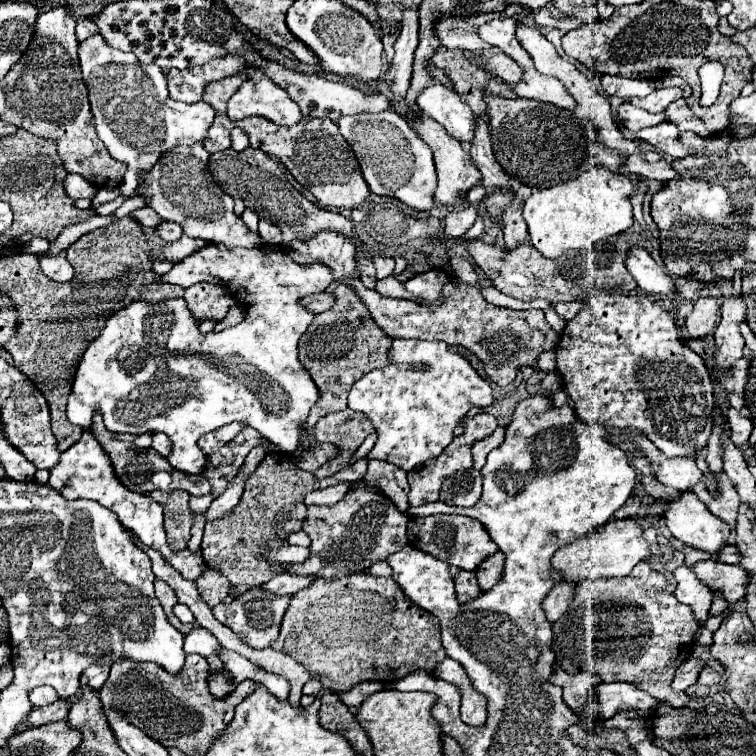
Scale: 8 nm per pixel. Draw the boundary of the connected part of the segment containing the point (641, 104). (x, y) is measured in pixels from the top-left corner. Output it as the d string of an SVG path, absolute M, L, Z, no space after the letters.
M672 86L672 88L658 88L658 90L654 90L652 94L648 94L644 98L632 98L630 104L634 104L638 108L644 108L644 110L656 114L656 112L666 110L666 106L670 102L678 100L678 98L682 98L682 88Z

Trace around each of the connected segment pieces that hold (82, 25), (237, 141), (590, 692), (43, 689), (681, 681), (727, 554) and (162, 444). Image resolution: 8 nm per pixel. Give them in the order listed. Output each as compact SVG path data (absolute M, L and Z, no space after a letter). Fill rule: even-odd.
M84 16L78 18L78 26L76 26L76 38L78 38L78 42L86 40L88 36L92 36L96 32L98 32L98 26L96 26L96 22L92 18L84 18Z
M234 128L234 132L232 132L232 148L234 148L234 150L244 150L244 148L248 148L248 146L250 146L250 144L248 144L246 132L240 130L240 128Z
M556 668L550 682L562 686L564 688L564 702L574 712L580 712L588 704L588 700L594 700L594 688L600 684L600 678L592 672L568 674L562 668Z
M40 686L40 688L34 688L30 692L30 698L32 698L32 704L34 706L46 706L50 702L56 702L58 700L58 694L50 686Z
M688 658L688 660L684 660L684 662L678 666L676 674L674 674L672 690L676 690L676 692L684 692L688 686L696 684L698 674L700 674L702 668L704 668L704 662L702 662L702 660L696 660L696 658Z
M728 544L728 548L724 548L724 552L720 552L718 560L726 562L726 564L740 564L742 554L740 554L740 550L738 550L736 544Z
M154 434L152 448L156 448L156 452L160 456L170 456L170 452L172 452L172 440L166 434Z

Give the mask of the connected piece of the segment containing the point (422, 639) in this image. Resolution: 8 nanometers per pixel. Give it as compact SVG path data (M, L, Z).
M348 574L344 578L316 578L308 588L296 592L292 596L292 602L288 606L288 612L284 614L284 620L282 620L282 630L280 630L280 636L278 640L272 644L274 650L284 650L284 640L288 638L290 634L290 654L302 654L302 666L312 672L312 674L318 674L318 680L322 682L324 688L332 690L332 692L346 692L350 690L352 686L364 682L364 680L380 680L380 682L396 682L404 676L408 676L408 672L414 672L414 670L428 670L432 672L434 664L444 660L446 658L446 650L442 646L441 642L441 631L438 619L420 608L416 608L414 604L408 604L408 600L404 600L404 596L400 596L400 588L396 588L396 584L390 580L390 578L374 578L370 574Z

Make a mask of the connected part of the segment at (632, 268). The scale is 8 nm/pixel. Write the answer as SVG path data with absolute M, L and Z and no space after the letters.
M634 246L628 252L626 268L638 282L640 290L644 290L646 294L660 294L660 296L678 294L674 278L670 274L666 274L644 248Z

